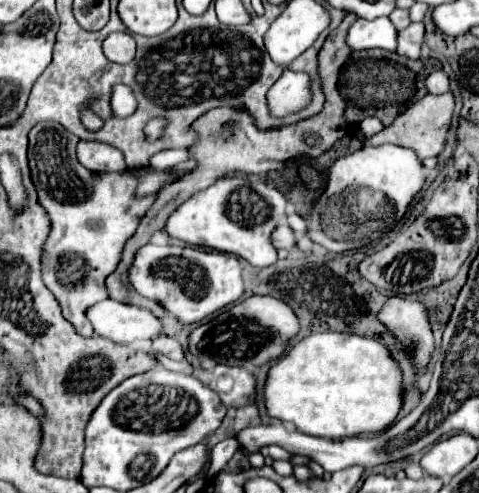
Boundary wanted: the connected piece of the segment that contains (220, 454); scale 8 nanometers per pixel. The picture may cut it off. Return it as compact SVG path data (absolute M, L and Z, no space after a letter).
M234 435L228 437L228 439L224 439L224 441L220 441L218 445L214 445L212 451L210 451L208 477L220 473L226 467L226 463L232 459L232 455L238 453L238 451L240 451L240 441Z

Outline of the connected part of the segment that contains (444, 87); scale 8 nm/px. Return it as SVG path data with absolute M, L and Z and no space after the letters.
M444 71L430 73L426 79L426 87L428 87L428 93L446 93L450 89L448 75Z

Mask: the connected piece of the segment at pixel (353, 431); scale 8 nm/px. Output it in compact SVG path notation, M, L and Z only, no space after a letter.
M314 333L296 343L290 353L280 359L270 371L266 381L266 409L272 417L294 423L302 433L342 439L362 433L380 433L388 429L398 417L404 401L404 381L398 361L390 349L372 337L344 335L344 333Z

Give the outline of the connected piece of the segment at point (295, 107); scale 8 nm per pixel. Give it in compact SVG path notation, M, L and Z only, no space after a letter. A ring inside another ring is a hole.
M284 71L268 91L268 109L272 117L286 117L298 113L310 103L310 75L302 71Z

